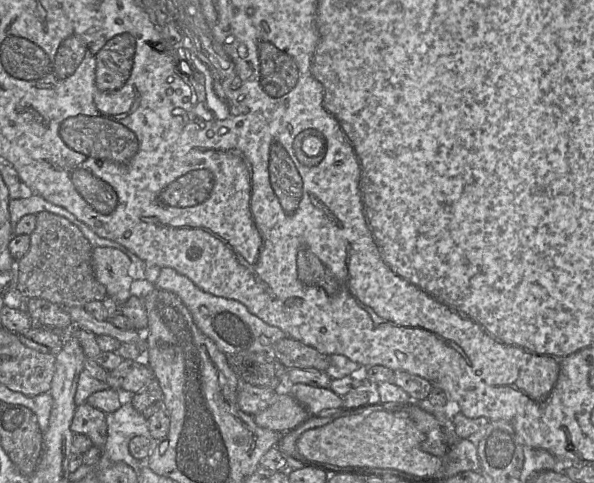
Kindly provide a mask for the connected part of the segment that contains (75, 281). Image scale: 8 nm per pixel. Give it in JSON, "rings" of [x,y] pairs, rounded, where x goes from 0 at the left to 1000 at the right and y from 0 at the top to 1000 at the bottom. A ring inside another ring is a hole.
{"rings":[[[79,437],[62,441],[49,518],[29,538],[27,598],[42,621],[69,617],[106,638],[141,636],[152,623],[173,623],[182,611],[158,565],[157,516],[135,474],[111,451]]]}

